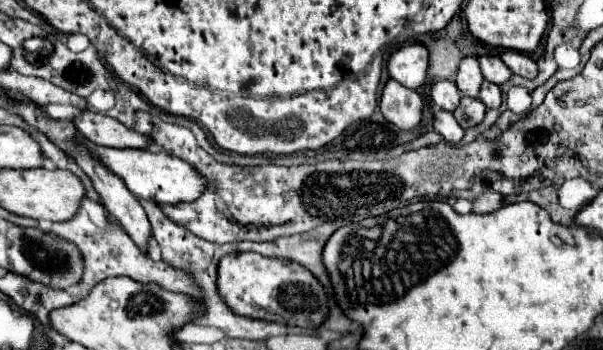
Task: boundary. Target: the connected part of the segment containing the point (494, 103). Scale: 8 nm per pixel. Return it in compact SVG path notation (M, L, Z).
M484 80L482 88L480 88L480 100L486 104L486 108L500 108L502 92L500 92L500 88L496 84Z

